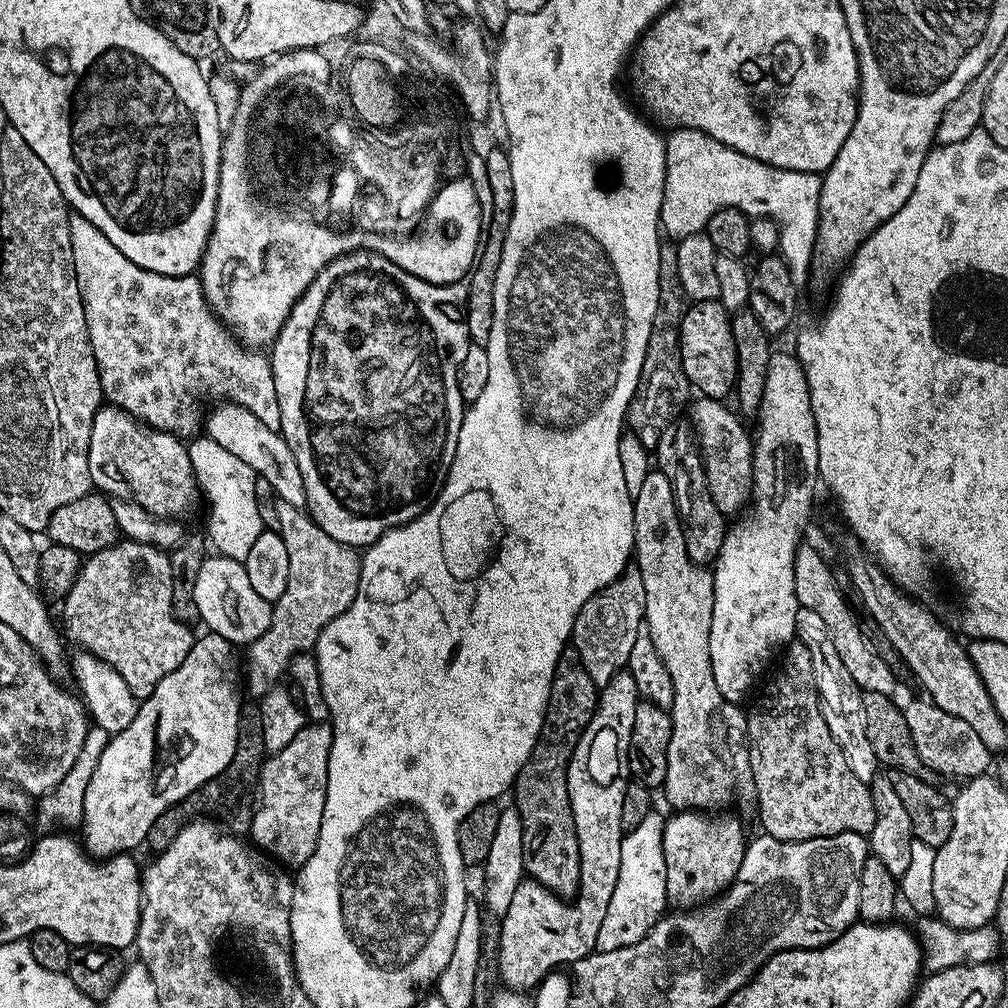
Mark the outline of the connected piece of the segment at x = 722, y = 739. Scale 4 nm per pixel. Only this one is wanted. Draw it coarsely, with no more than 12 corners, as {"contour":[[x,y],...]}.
{"contour":[[670,478],[634,506],[644,623],[674,682],[662,793],[713,810],[751,777],[748,717],[710,666],[712,572]]}

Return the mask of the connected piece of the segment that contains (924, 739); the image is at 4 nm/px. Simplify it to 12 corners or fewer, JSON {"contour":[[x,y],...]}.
{"contour":[[927,698],[903,705],[925,768],[982,776],[994,754]]}

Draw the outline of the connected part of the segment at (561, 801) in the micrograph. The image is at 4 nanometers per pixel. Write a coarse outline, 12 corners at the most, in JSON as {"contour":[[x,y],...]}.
{"contour":[[565,650],[516,775],[524,871],[580,891],[568,767],[598,686]]}

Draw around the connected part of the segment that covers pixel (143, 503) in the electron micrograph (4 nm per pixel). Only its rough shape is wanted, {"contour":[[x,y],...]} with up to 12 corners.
{"contour":[[115,406],[93,485],[160,520],[198,500],[188,444]]}

